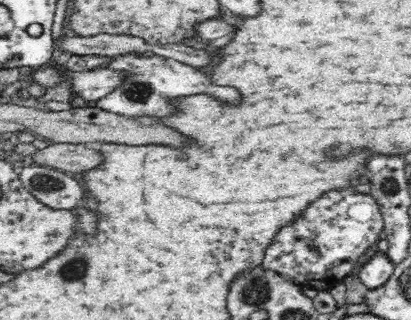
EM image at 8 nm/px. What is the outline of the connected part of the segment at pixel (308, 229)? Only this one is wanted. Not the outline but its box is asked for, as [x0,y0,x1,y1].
[262,185,383,292]

